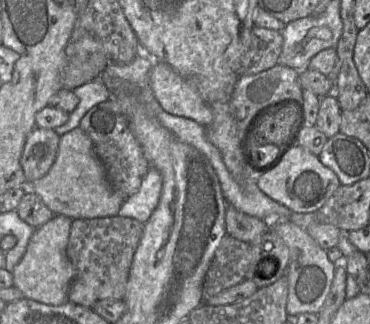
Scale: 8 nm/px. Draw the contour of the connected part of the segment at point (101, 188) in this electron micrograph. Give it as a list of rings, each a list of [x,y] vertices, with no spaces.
[[[80,127],[60,137],[57,157],[52,167],[45,176],[28,187],[54,215],[63,215],[73,220],[116,216],[126,200],[124,194],[110,185],[91,139]]]

